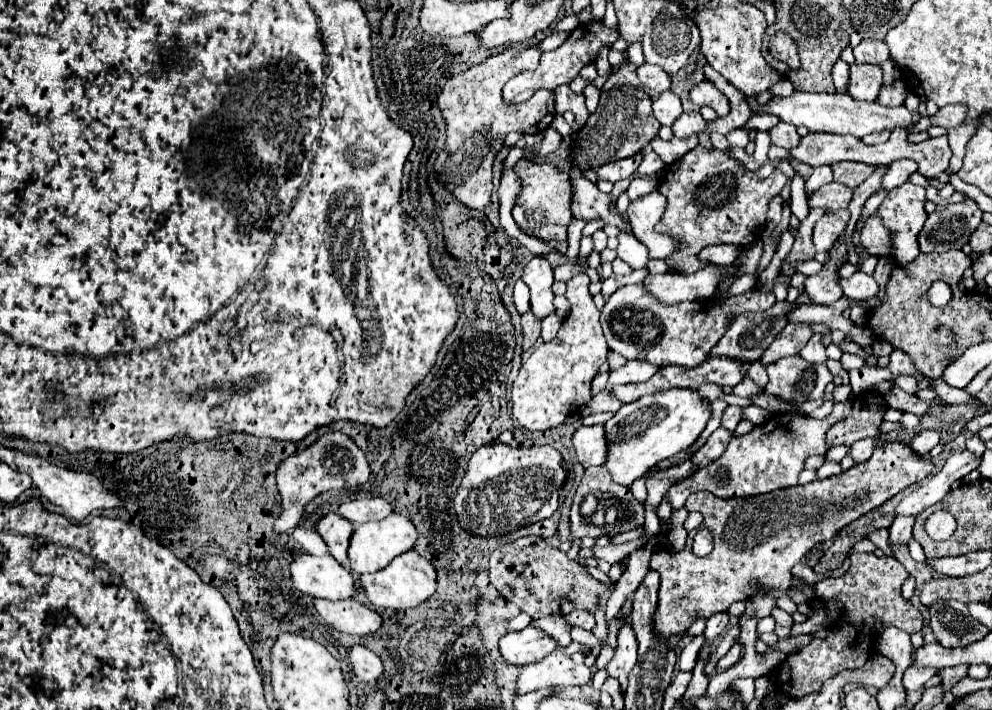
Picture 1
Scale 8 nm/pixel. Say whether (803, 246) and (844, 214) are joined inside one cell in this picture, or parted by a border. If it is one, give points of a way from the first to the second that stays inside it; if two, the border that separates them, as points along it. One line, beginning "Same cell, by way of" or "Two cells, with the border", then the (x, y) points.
Two cells, with the border (817, 252), (812, 240), (812, 234), (815, 224), (817, 223), (817, 221), (823, 218), (825, 210)

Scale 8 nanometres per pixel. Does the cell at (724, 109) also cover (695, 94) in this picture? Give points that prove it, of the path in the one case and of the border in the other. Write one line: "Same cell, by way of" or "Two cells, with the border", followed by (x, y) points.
Same cell, by way of (716, 99)

